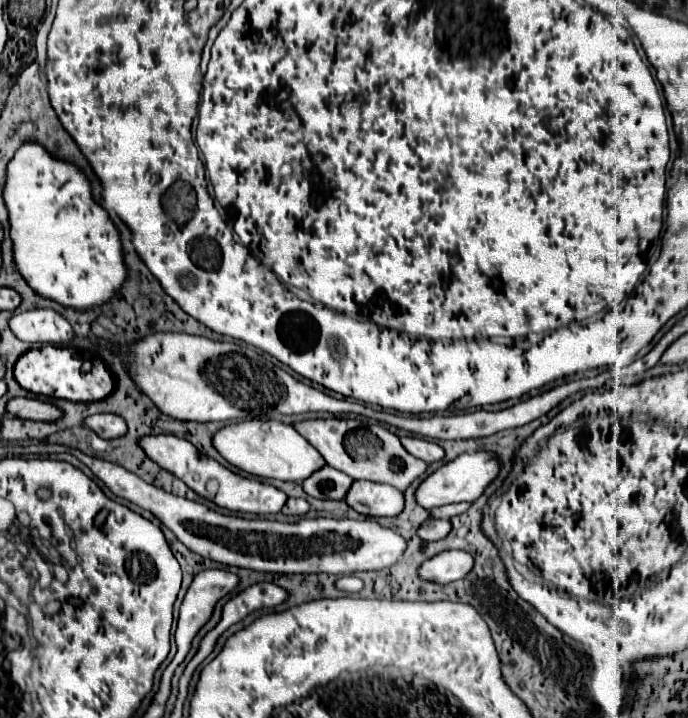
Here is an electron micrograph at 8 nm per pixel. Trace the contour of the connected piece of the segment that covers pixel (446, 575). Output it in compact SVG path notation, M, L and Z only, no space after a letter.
M442 551L420 567L420 577L426 581L446 585L468 575L468 571L472 571L472 563L474 559L472 555L468 555L468 551Z

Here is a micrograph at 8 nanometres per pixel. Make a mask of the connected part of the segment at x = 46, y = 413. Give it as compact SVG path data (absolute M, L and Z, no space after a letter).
M16 397L10 399L6 405L10 415L16 415L20 419L30 419L30 421L46 421L46 423L54 423L58 419L62 419L62 409L58 409L52 403L40 401L40 399L32 399L32 397Z

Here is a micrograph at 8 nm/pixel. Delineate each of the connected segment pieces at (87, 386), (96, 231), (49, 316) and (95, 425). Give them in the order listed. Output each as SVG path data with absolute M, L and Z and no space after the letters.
M46 345L40 349L32 349L24 353L14 367L14 377L16 381L32 393L56 397L56 399L68 399L68 401L98 401L108 395L112 395L116 387L116 377L110 373L104 361L96 361L92 371L82 369L84 357L76 353L74 347L56 347L56 345Z
M26 143L8 163L4 201L10 213L16 267L38 295L84 311L102 305L118 291L126 279L118 229L92 201L90 183L72 163L54 159L36 143Z
M34 309L10 319L12 333L28 343L68 343L74 333L68 321L54 309Z
M112 413L88 417L86 427L96 431L102 439L118 439L118 437L124 437L128 431L124 419L120 419L120 415L112 415Z

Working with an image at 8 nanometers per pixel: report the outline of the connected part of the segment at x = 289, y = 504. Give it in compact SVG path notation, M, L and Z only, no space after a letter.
M288 499L282 513L284 515L306 515L310 511L310 503L306 499Z

